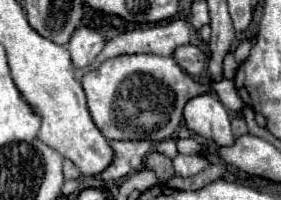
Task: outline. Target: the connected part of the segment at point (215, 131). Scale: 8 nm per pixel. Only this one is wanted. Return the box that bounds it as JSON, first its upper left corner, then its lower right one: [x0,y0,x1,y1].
[185,93,235,147]

